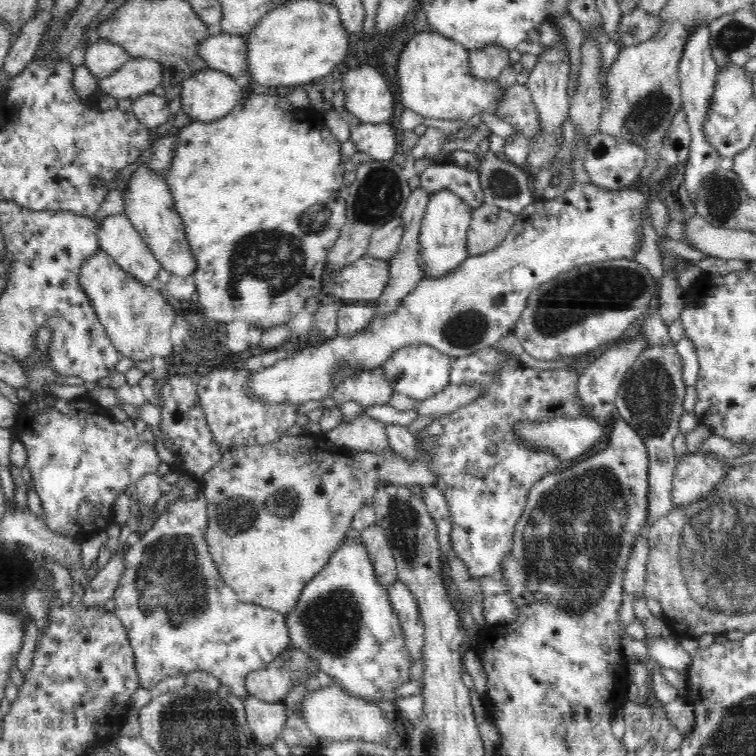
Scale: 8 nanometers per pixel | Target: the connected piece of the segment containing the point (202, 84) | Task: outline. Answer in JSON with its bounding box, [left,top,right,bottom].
[180,68,244,122]

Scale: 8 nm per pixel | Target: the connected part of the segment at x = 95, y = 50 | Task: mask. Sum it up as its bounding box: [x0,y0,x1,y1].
[84,39,131,78]

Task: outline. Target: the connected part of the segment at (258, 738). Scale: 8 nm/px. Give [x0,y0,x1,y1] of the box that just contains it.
[244,695,288,747]

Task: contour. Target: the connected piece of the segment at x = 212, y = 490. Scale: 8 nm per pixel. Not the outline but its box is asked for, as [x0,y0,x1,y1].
[204,434,436,615]

